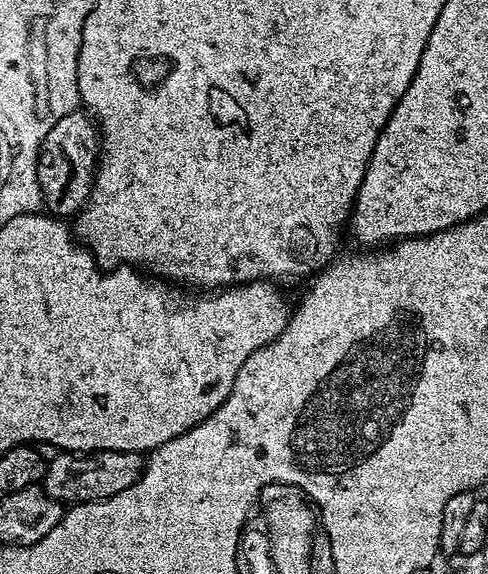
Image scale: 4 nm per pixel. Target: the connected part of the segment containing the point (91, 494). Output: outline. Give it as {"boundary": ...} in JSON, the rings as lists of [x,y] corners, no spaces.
{"boundary":[[[74,452],[54,453],[55,457],[47,460],[47,472],[41,487],[53,499],[64,506],[88,500],[104,500],[121,490],[129,490],[133,482],[143,473],[144,457],[138,452],[88,452],[76,455]]]}

